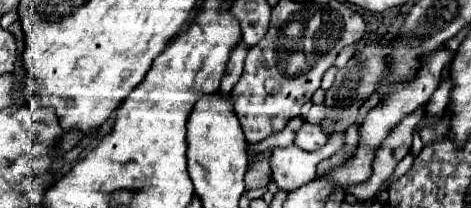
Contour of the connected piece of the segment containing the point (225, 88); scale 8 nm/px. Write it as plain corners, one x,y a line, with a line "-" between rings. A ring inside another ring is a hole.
240,43
232,55
230,55
230,61
228,61
228,67
224,71
224,77
222,77
222,85
220,85
220,93
224,93
224,97
228,97
228,93
232,91
232,87
238,83
240,75
242,75
242,69
244,69
244,57
246,57
248,49
244,43

